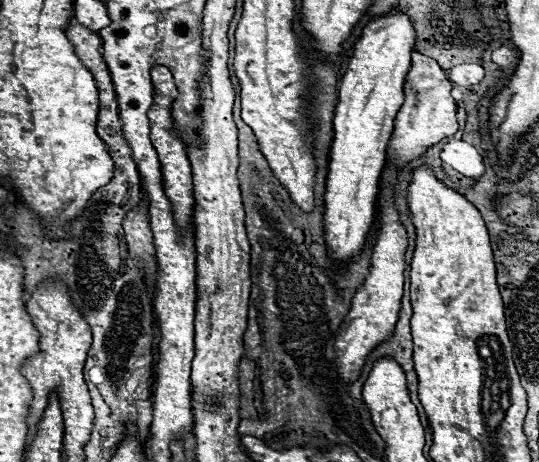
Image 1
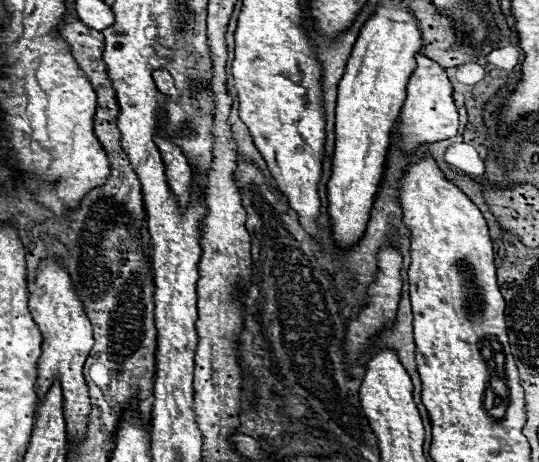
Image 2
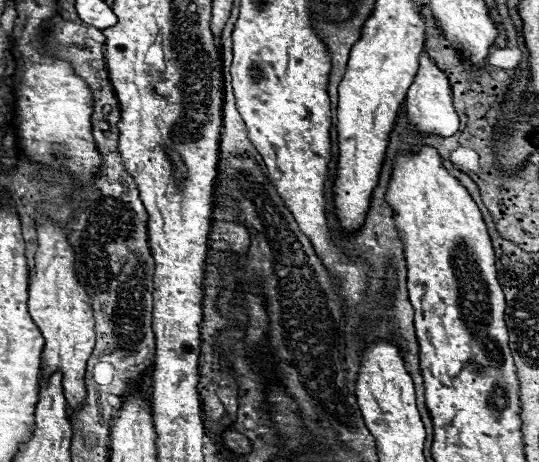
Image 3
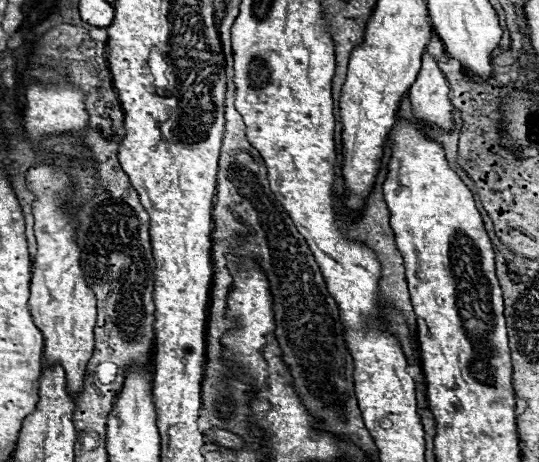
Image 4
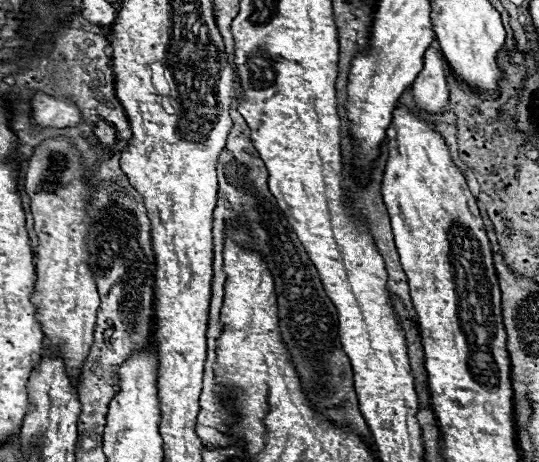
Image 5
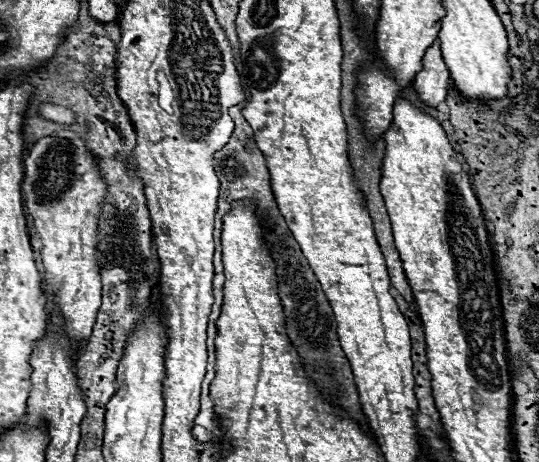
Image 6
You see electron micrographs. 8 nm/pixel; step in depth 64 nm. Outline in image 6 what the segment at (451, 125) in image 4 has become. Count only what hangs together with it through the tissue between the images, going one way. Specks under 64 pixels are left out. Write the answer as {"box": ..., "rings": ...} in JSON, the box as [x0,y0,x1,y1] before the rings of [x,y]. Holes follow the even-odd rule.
{"box":[414,42,448,108],"rings":[[[434,42],[422,60],[422,70],[416,74],[414,78],[414,90],[420,98],[422,104],[436,108],[438,104],[446,102],[446,94],[448,94],[448,68],[442,60],[442,52],[440,52],[440,42]]]}

